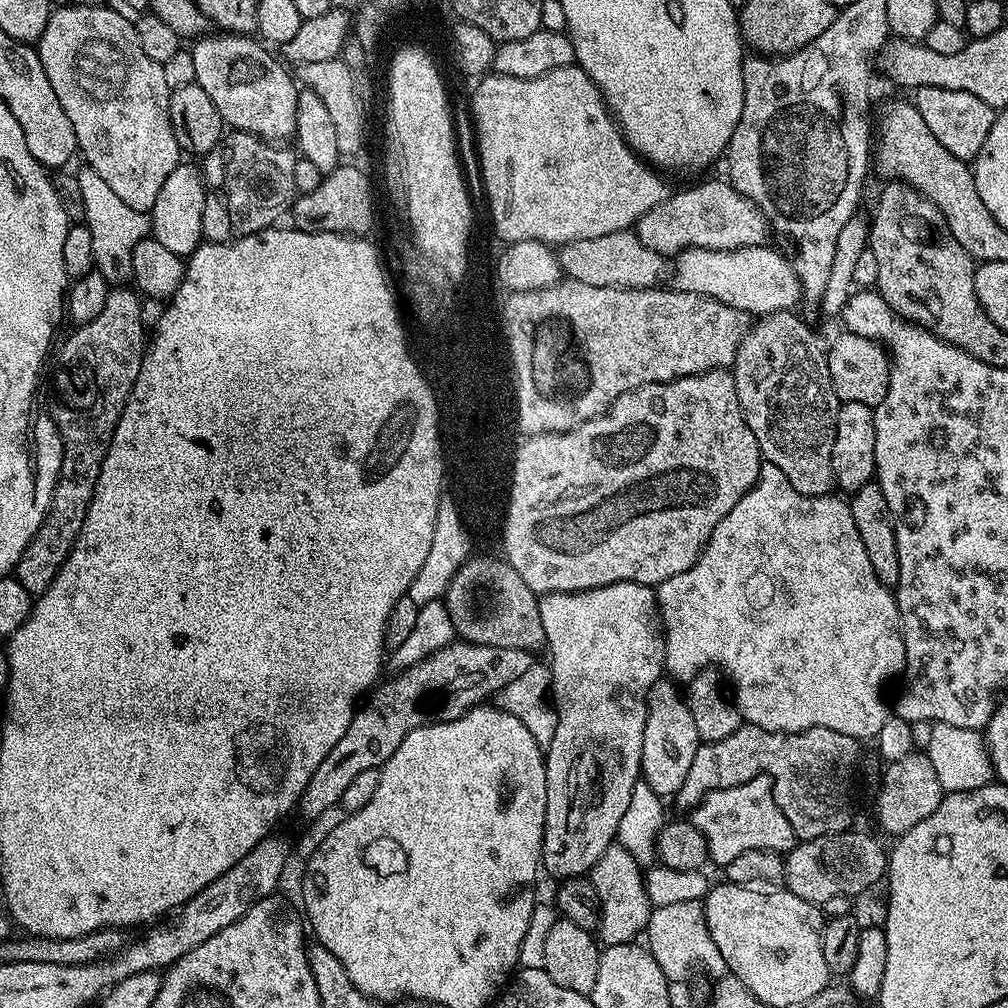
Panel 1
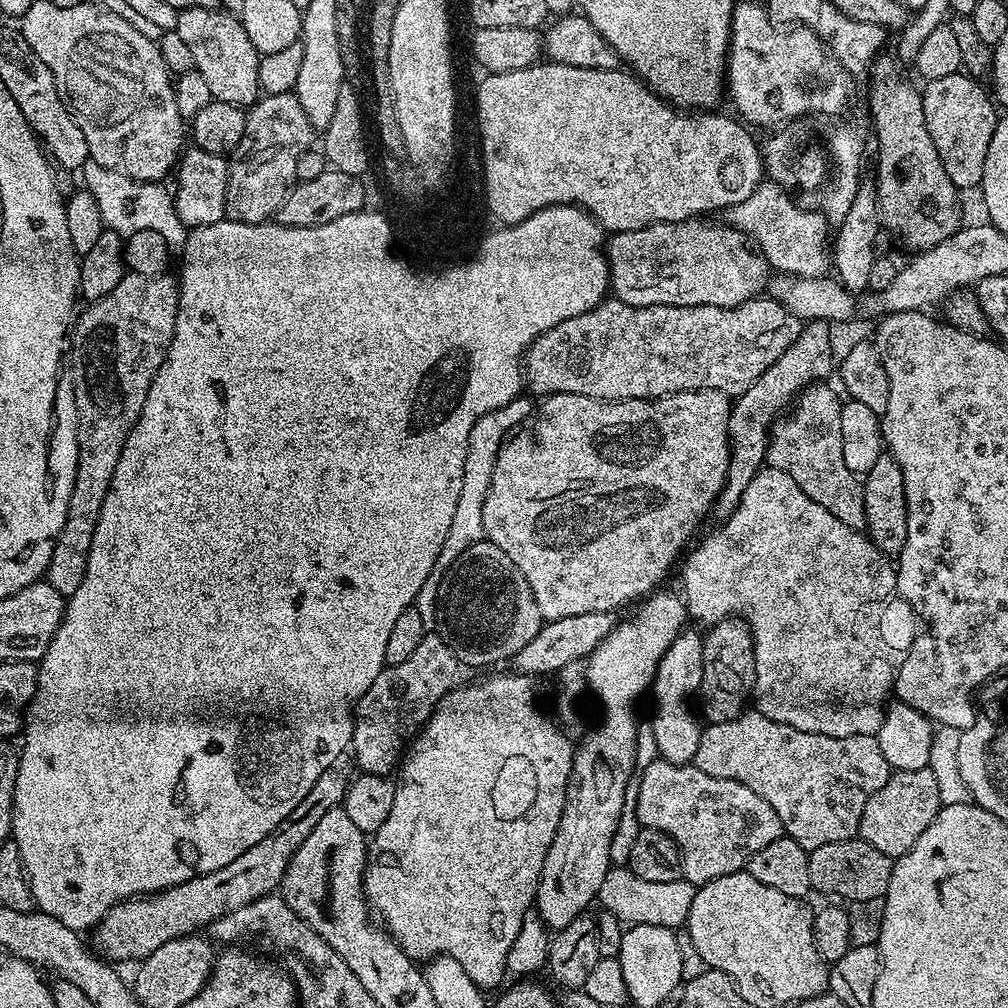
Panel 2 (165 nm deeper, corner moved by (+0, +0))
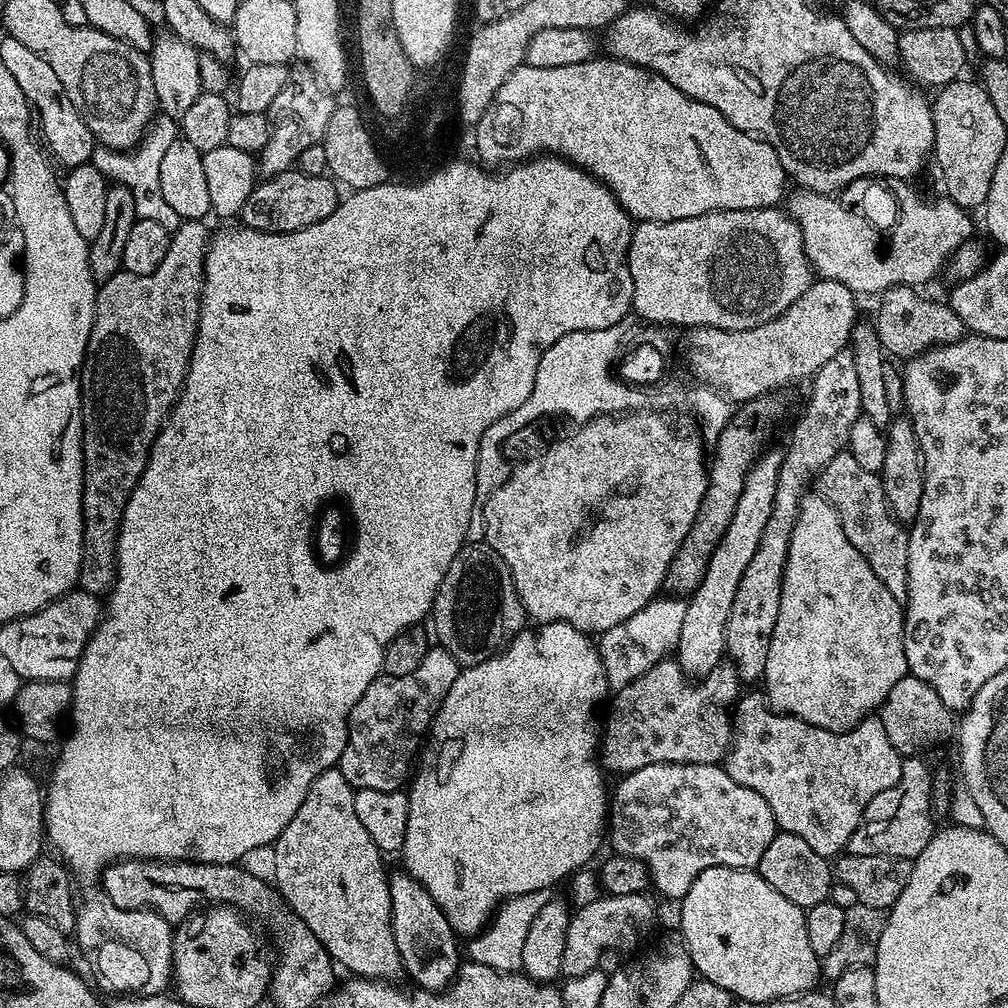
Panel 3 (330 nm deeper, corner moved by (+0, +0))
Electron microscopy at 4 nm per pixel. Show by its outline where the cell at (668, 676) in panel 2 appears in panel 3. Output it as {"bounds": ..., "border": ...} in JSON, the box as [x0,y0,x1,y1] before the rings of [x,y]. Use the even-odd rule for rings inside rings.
{"bounds":[674,451,784,678],"border":[[[772,451],[761,454],[749,470],[742,486],[742,494],[738,494],[738,506],[734,506],[734,518],[730,518],[726,534],[722,534],[716,549],[708,555],[708,565],[702,582],[687,597],[686,618],[678,634],[674,659],[689,678],[705,676],[725,659],[726,618],[730,614],[730,606],[734,606],[734,594],[738,594],[742,574],[746,574],[746,566],[750,566],[750,558],[754,558],[754,550],[758,550],[762,530],[766,530],[766,522],[770,522],[770,510],[774,510],[774,494],[778,490],[778,476],[784,462],[784,452]]]}

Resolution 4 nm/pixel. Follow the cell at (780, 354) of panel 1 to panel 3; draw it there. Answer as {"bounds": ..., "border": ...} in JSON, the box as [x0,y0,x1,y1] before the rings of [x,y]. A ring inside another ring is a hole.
{"bounds":[819,450,910,601],"border":[[[845,450],[820,471],[819,484],[819,495],[834,506],[842,522],[842,530],[846,530],[846,538],[850,538],[850,546],[854,546],[854,550],[858,550],[858,554],[870,562],[870,570],[878,574],[878,582],[882,582],[882,586],[886,586],[896,600],[907,601],[910,558],[908,528],[893,516],[879,475],[858,466],[858,462],[854,462],[852,455]]]}

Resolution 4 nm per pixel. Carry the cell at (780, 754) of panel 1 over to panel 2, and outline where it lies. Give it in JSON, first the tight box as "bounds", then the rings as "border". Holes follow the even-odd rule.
{"bounds":[694,710,890,850],"border":[[[745,710],[730,722],[708,724],[701,731],[694,763],[698,770],[706,770],[706,774],[714,778],[726,778],[750,786],[758,798],[770,802],[774,814],[780,819],[783,835],[794,838],[798,846],[809,850],[830,842],[857,839],[866,802],[886,786],[890,775],[882,746],[878,746],[875,736],[834,738],[814,734],[774,722],[774,718],[766,718],[759,710]]]}

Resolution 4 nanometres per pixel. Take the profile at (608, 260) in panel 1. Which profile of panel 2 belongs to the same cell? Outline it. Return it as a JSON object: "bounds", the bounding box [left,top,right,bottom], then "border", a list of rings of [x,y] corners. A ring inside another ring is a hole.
{"bounds":[606,218,770,308],"border":[[[693,218],[691,220],[681,220],[679,224],[651,224],[638,230],[609,235],[606,240],[606,255],[608,257],[608,283],[611,295],[624,304],[629,304],[635,308],[641,308],[642,306],[722,306],[723,308],[737,308],[738,305],[746,303],[747,300],[757,299],[763,293],[760,292],[763,288],[765,291],[770,280],[768,261],[753,247],[748,237],[743,232],[739,232],[737,228],[729,228],[723,222],[703,224],[704,222],[703,219]]]}

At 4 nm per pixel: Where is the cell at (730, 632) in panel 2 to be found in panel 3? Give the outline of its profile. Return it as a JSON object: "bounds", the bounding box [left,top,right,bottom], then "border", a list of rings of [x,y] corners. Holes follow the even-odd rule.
{"bounds":[724,351,861,681],"border":[[[851,351],[839,352],[826,366],[817,370],[811,377],[812,397],[804,408],[804,413],[796,420],[792,428],[792,441],[784,452],[784,462],[778,476],[778,490],[774,494],[774,510],[770,510],[770,522],[766,522],[766,530],[762,530],[762,539],[758,542],[758,550],[754,550],[754,558],[750,558],[750,566],[746,566],[746,574],[742,574],[742,582],[738,586],[738,594],[734,594],[734,606],[730,606],[730,614],[726,618],[726,634],[724,635],[724,651],[727,659],[736,668],[741,681],[759,681],[766,670],[766,654],[770,654],[770,642],[774,634],[774,626],[778,622],[778,606],[782,602],[782,582],[786,570],[786,558],[790,554],[790,534],[794,534],[794,526],[798,522],[800,502],[809,491],[808,483],[819,477],[820,471],[827,466],[839,452],[845,451],[850,438],[850,426],[861,416],[860,394],[858,392],[858,370],[854,370],[854,358]]]}

